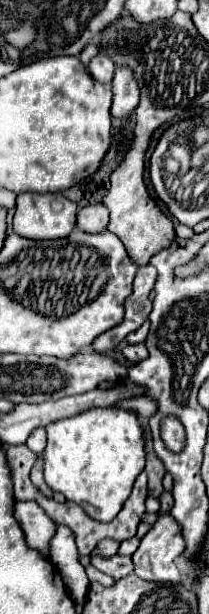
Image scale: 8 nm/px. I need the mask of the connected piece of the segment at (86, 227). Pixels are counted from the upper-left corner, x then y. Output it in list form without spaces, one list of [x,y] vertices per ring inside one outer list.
[[[103,203],[87,205],[77,213],[77,227],[87,233],[99,233],[109,223],[109,211]]]

